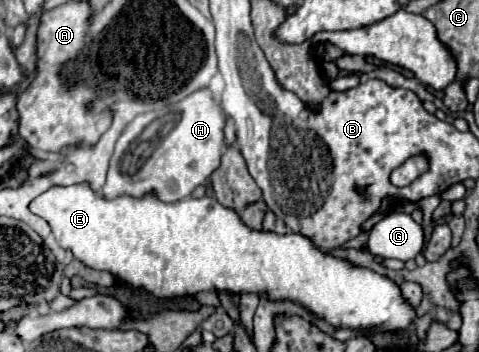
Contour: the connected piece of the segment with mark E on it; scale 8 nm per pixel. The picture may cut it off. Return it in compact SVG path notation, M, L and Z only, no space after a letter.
M79 182L73 186L51 186L29 204L29 210L51 226L57 244L63 250L69 250L73 258L93 270L111 272L121 284L135 290L143 288L157 298L183 298L215 290L239 296L257 294L267 300L291 300L313 312L317 318L325 318L327 324L339 330L365 330L367 336L403 332L417 320L415 308L403 298L401 288L391 278L381 276L371 268L355 266L345 258L331 256L317 248L309 236L299 232L277 234L269 230L253 230L233 208L219 204L219 200L213 200L211 196L189 196L179 202L163 202L155 192L149 192L141 198L117 196L107 200L101 192L95 192L89 182Z

